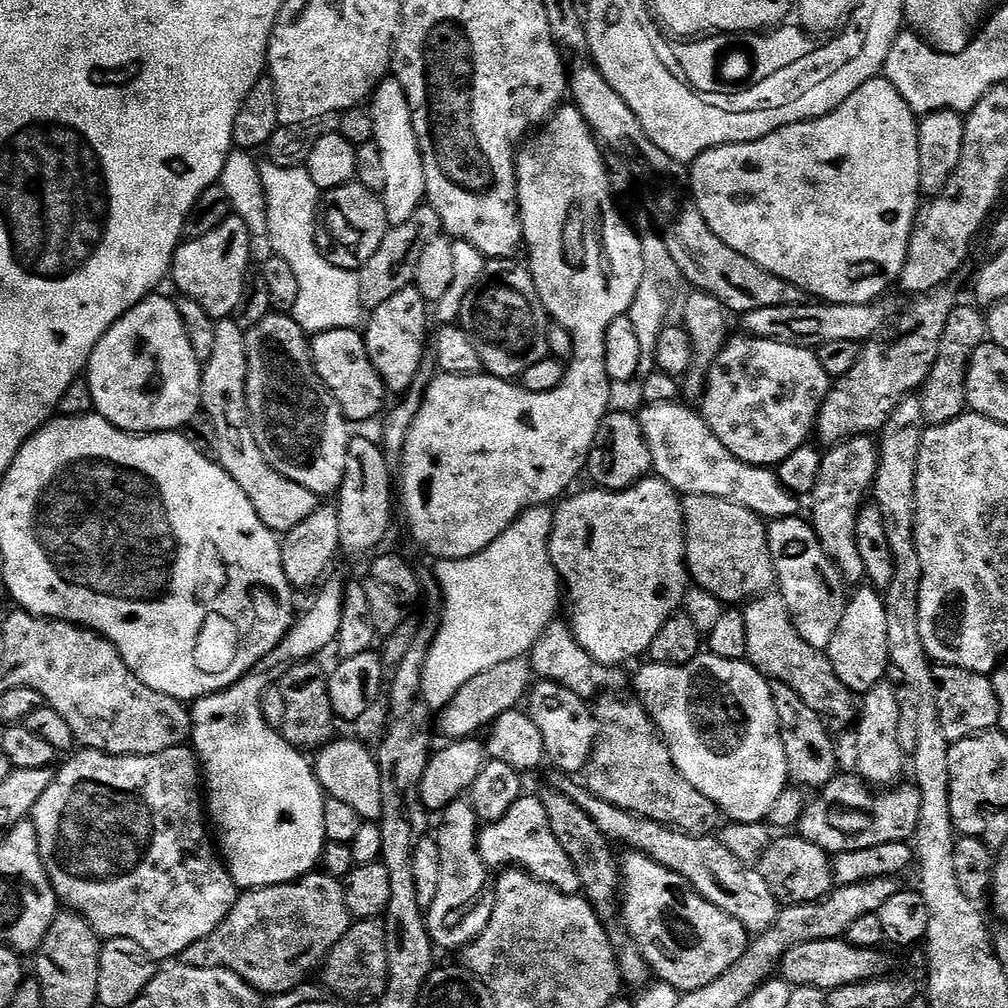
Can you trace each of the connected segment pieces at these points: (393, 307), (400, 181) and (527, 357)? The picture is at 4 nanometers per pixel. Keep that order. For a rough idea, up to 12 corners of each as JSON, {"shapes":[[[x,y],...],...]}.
{"shapes":[[[414,286],[371,309],[362,335],[389,393],[416,384],[429,301]],[[404,87],[370,97],[389,225],[426,200],[424,163]],[[512,258],[466,293],[458,324],[487,375],[549,359],[546,309]]]}

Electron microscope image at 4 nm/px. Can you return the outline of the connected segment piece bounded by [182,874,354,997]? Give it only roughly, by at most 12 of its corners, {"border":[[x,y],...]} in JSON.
{"border":[[316,875],[237,895],[183,963],[269,997],[305,983],[354,923]]}

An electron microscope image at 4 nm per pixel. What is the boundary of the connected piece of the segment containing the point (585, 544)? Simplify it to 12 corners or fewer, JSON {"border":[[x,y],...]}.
{"border":[[645,478],[555,509],[592,660],[647,653],[689,591],[684,509]]}

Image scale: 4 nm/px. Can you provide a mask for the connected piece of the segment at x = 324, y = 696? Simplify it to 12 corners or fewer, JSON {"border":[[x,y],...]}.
{"border":[[315,659],[278,681],[278,731],[297,750],[323,748],[338,717]]}

